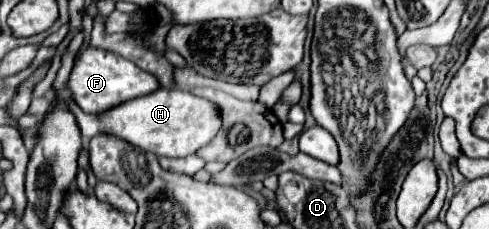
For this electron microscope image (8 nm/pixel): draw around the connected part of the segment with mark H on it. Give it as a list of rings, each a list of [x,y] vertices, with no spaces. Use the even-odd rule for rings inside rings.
[[[160,87],[150,95],[126,101],[112,111],[102,113],[102,117],[84,113],[72,99],[66,99],[66,103],[86,137],[94,137],[96,133],[116,133],[116,137],[124,137],[128,143],[156,153],[158,157],[188,157],[200,147],[206,147],[222,127],[220,109],[212,101],[180,91],[178,87]]]

